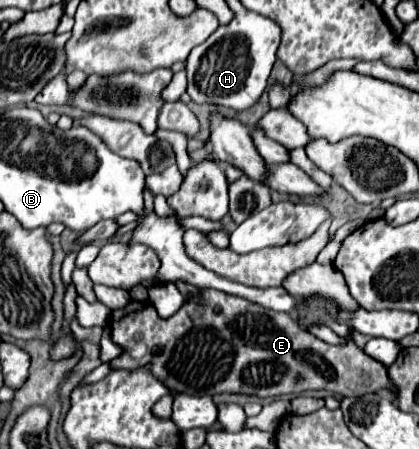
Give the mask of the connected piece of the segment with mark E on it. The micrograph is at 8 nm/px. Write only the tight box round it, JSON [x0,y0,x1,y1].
[111,289,393,397]

